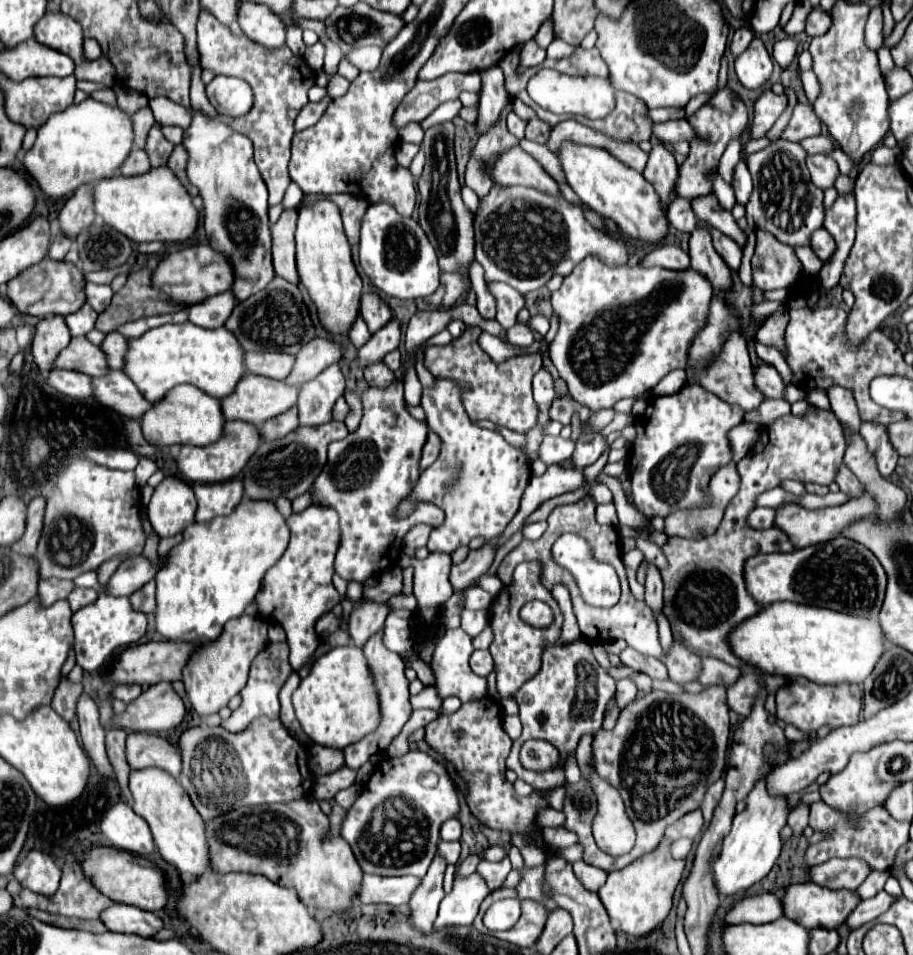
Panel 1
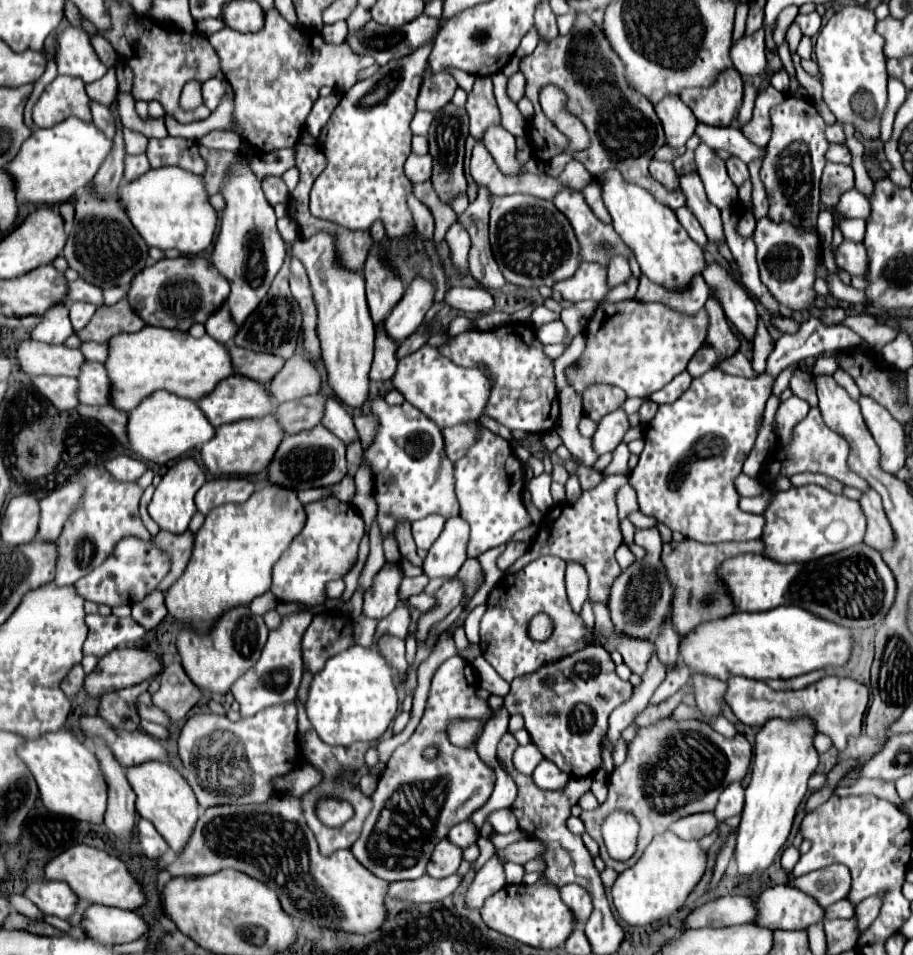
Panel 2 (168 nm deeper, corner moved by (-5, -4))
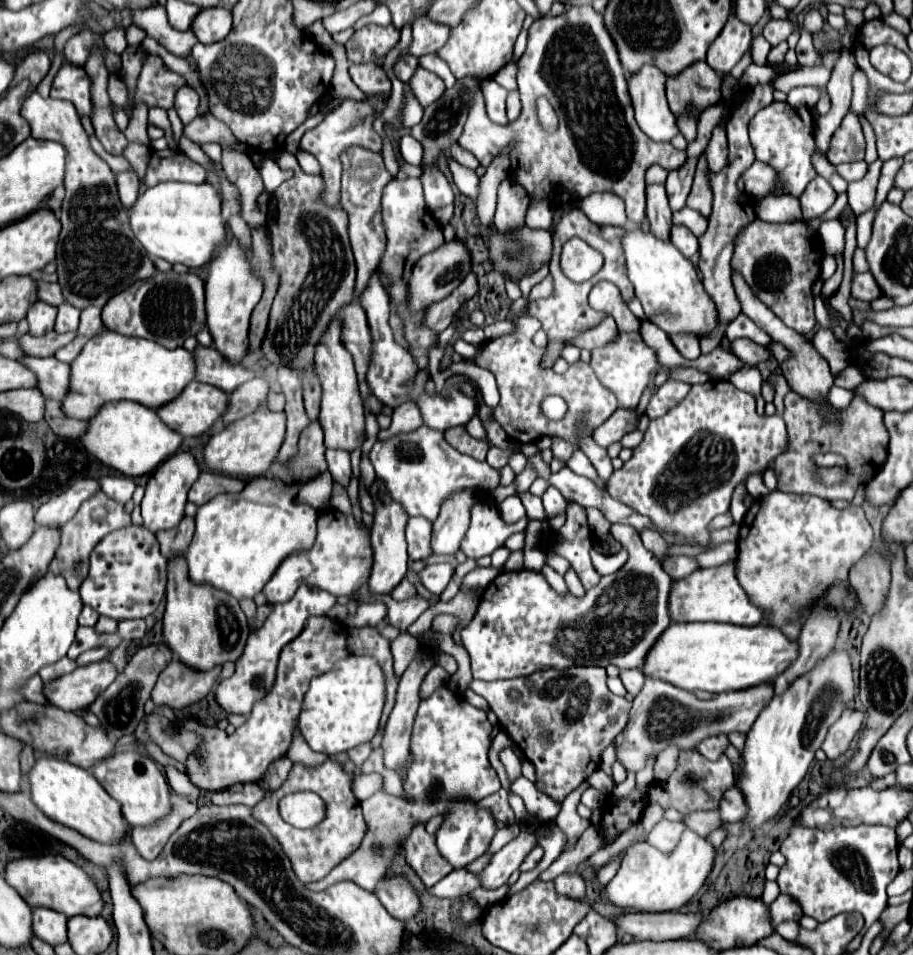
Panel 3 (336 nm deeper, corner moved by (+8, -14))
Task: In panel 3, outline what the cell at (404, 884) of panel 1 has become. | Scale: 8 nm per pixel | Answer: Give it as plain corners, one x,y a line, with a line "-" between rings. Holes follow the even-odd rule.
453,870
447,878
443,878
441,882
437,882
427,892
431,896
435,896
435,898
451,898
451,900
455,900
461,894
473,892
475,888
479,888
477,874
471,874
467,870

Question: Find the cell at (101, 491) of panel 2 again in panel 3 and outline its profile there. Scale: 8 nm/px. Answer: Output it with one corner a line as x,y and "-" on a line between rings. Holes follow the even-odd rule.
101,490
95,492
89,500
85,500
79,508
79,512
61,528
61,544
57,548
55,558
49,564
49,570
57,576
63,576
67,580
67,586
71,590
79,590
79,584
87,578
89,568
89,554
91,550
113,530
131,526
131,516
125,512
125,506
117,500
111,500

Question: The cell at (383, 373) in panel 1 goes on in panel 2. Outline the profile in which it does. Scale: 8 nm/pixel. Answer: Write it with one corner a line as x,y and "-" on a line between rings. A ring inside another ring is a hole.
378,322
376,324
376,354
374,354
374,362
372,362
372,370
370,370
372,382
390,380
392,374
396,372
396,364
398,364
398,358
396,358
398,344
384,332
386,332
384,322

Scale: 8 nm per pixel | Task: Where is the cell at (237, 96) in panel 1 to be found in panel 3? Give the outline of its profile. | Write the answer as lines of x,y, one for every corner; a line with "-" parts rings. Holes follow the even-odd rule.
183,86
175,94
175,110
183,124
195,120
199,116
199,94
191,86

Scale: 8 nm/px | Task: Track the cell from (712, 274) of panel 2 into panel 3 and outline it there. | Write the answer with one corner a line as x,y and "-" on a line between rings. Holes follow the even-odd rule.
739,338
731,342
731,352
745,364
759,364
761,360
769,358
769,352
765,346
755,344
753,340
747,338

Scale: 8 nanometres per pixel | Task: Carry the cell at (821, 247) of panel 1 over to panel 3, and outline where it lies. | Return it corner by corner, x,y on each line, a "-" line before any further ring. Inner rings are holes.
853,272
851,278
851,296
857,300
865,300
871,302
873,298
879,298
879,286
875,284
871,272

